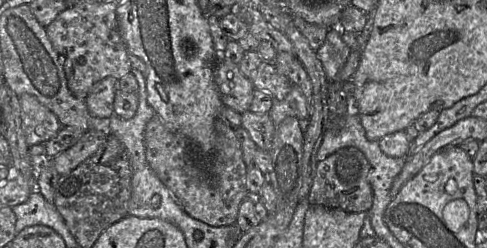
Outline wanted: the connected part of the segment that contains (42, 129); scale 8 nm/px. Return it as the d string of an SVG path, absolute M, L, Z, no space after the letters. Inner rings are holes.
M30 94L18 96L21 107L22 129L28 147L46 143L61 128L57 116Z

